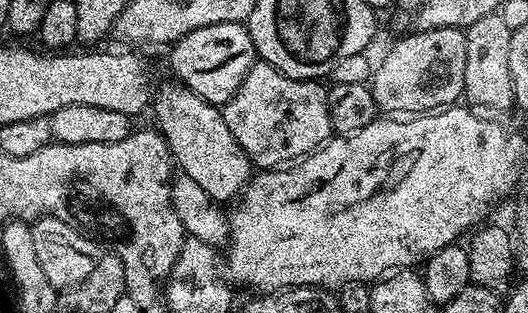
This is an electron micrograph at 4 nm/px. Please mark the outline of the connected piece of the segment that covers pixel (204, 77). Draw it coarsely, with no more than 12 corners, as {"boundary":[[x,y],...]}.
{"boundary":[[245,23],[177,40],[176,82],[225,104],[259,59]]}

